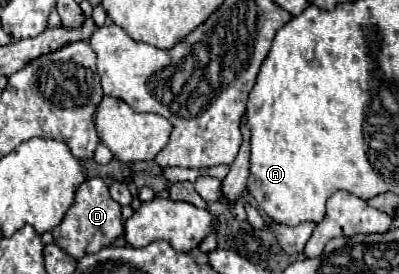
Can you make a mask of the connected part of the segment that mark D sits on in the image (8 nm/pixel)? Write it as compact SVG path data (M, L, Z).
M89 178L79 186L73 206L67 210L63 222L53 228L55 244L59 244L73 258L97 254L97 250L111 246L121 234L123 234L121 206L109 196L109 188L101 178Z

